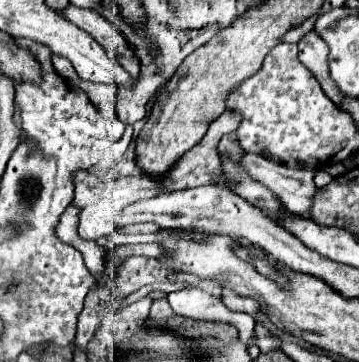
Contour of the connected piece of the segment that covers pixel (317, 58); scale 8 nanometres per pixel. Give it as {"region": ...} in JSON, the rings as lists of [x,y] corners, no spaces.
{"region":[[[315,30],[307,32],[297,44],[299,44],[298,58],[303,62],[303,66],[307,66],[311,70],[311,74],[323,86],[325,94],[339,104],[339,100],[343,98],[343,94],[335,86],[335,82],[329,78],[329,68],[327,68],[329,48],[327,48],[327,44],[323,42],[320,36],[317,36]]]}

